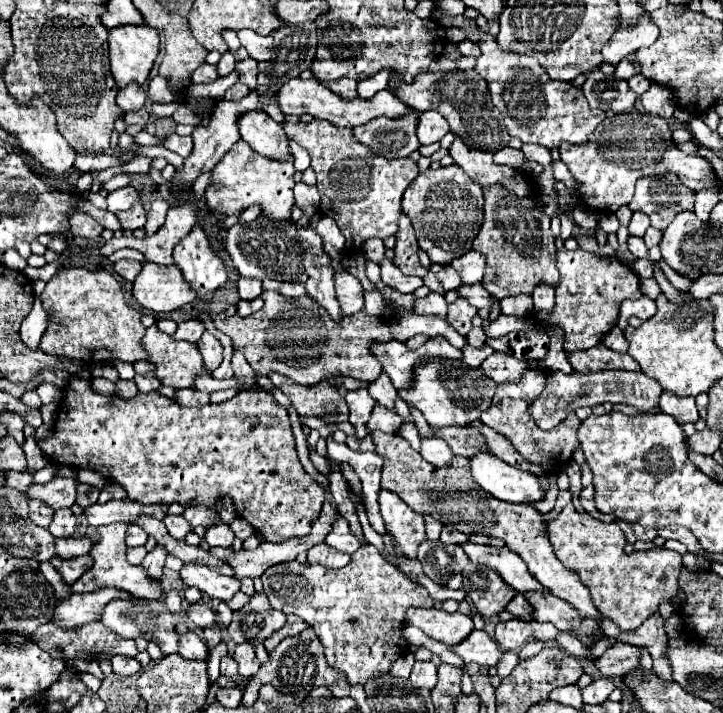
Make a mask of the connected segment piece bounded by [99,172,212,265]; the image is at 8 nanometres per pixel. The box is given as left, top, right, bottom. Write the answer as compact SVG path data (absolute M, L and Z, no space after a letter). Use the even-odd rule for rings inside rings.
M211 172L202 173L196 179L192 189L195 193L195 199L191 199L189 203L183 203L179 207L171 207L167 211L167 219L165 223L159 227L159 231L155 231L151 237L143 237L143 239L137 239L137 237L113 237L109 241L99 241L99 251L103 255L111 255L113 251L121 249L121 247L133 247L133 249L139 249L143 255L145 255L145 261L153 261L157 265L173 265L173 249L177 245L179 239L183 239L187 233L191 233L195 221L197 221L197 209L199 209L199 201L203 199L207 186L210 184L212 174Z

